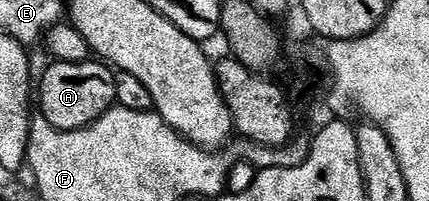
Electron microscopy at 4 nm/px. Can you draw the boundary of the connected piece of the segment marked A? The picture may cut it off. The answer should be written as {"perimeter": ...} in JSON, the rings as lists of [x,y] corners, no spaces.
{"perimeter":[[[82,60],[81,62],[48,63],[43,72],[43,81],[37,84],[37,108],[57,130],[81,130],[88,128],[101,118],[115,103],[115,72],[102,62]]]}

